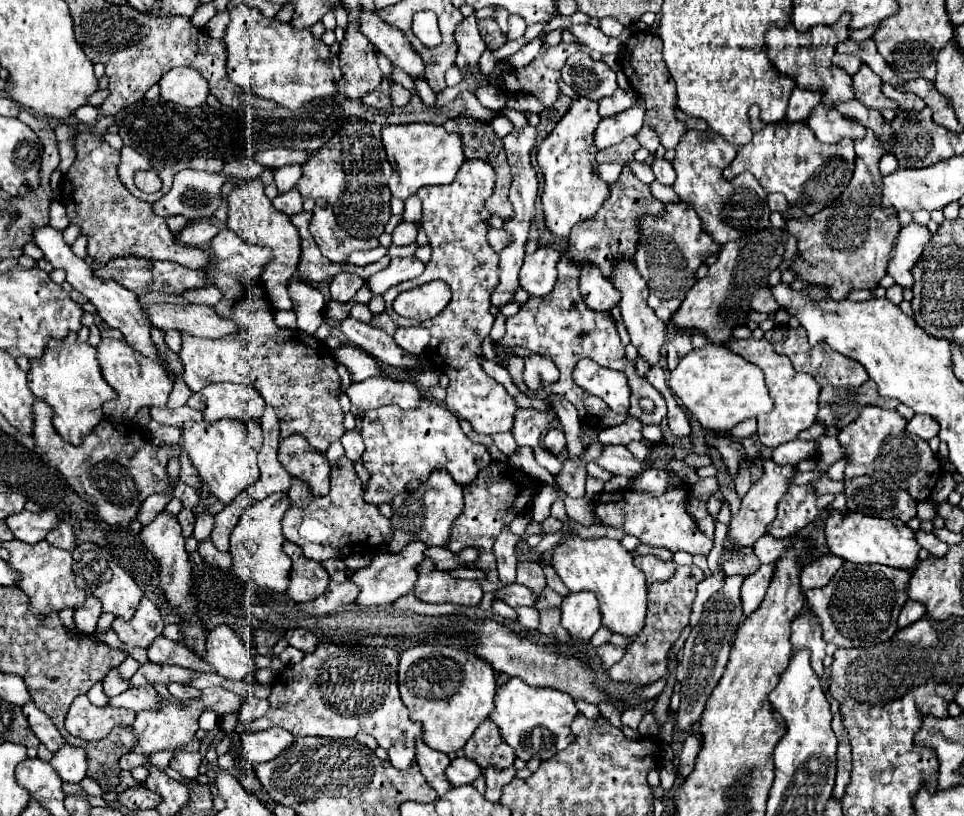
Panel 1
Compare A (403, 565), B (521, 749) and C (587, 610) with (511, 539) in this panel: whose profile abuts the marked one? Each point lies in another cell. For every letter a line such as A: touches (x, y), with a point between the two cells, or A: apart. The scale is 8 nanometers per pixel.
A: apart
B: apart
C: apart

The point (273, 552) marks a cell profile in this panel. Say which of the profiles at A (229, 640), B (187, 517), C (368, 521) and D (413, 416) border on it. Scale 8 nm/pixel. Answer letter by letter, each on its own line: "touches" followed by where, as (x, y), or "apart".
A: apart
B: apart
C: touches (286, 514)
D: apart

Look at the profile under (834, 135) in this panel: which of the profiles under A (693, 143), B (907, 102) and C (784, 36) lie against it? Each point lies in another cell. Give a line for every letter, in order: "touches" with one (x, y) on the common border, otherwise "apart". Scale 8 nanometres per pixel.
A: apart
B: apart
C: touches (826, 106)

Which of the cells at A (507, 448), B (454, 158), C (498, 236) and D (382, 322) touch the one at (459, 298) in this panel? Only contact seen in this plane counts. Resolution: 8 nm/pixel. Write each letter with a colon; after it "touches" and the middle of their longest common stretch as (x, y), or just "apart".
A: touches (502, 432)
B: touches (442, 184)
C: touches (489, 242)
D: touches (390, 317)

